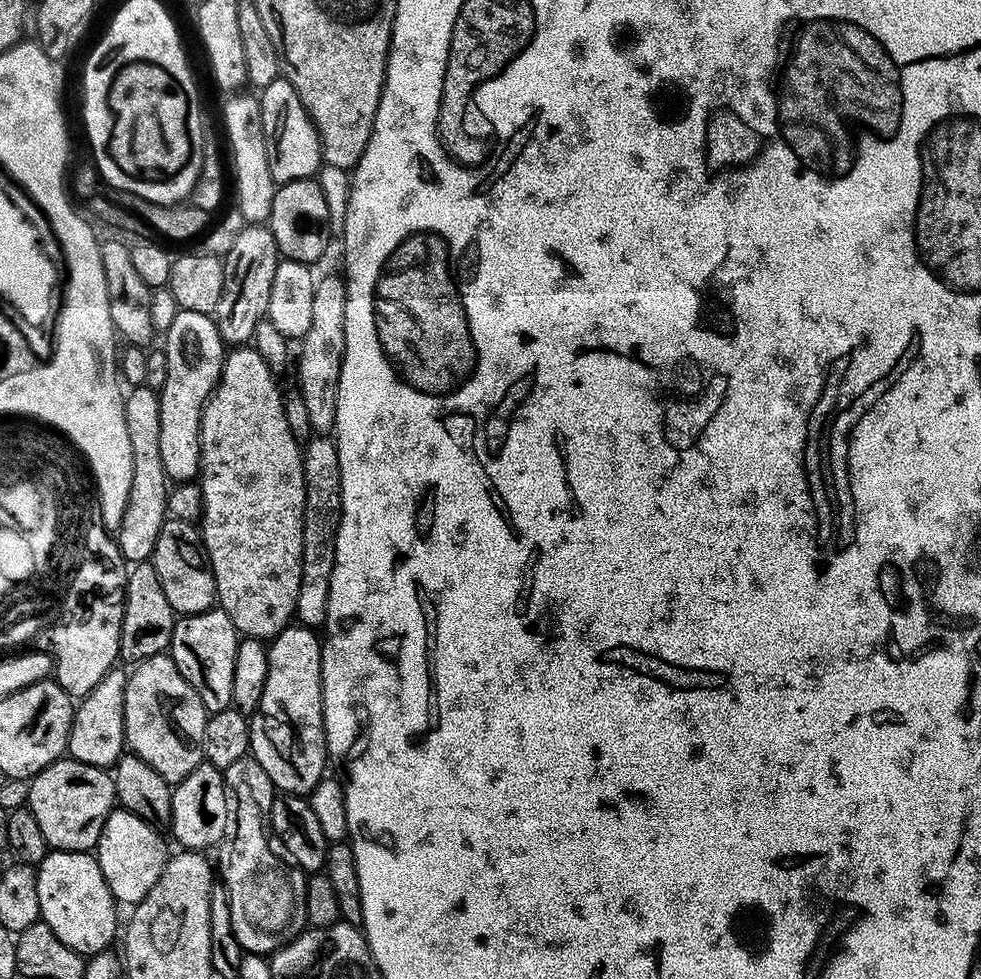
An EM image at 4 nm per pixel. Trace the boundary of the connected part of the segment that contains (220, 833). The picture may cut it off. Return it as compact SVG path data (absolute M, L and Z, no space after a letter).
M207 762L198 765L183 782L173 787L170 830L187 851L207 851L217 847L228 830L226 826L226 798L221 769Z

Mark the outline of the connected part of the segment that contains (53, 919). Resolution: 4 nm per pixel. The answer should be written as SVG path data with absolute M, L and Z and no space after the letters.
M49 851L36 868L36 877L40 920L50 926L50 930L54 930L54 934L58 934L58 938L62 938L66 946L70 946L70 950L91 958L97 952L105 951L115 936L117 939L118 901L110 886L106 886L106 878L92 852Z

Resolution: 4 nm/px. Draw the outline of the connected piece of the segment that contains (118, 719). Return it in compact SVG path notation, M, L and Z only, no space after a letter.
M111 668L102 678L102 682L98 682L98 686L94 686L94 690L90 690L90 694L75 705L67 751L71 759L108 770L125 754L124 695L128 672L122 668Z

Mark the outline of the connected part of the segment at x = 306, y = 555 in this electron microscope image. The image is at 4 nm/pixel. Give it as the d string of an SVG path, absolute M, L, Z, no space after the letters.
M316 434L302 448L304 457L304 529L302 530L302 586L298 586L295 619L304 626L323 625L330 594L330 574L334 574L336 535L340 525L342 494L336 441L331 435Z

